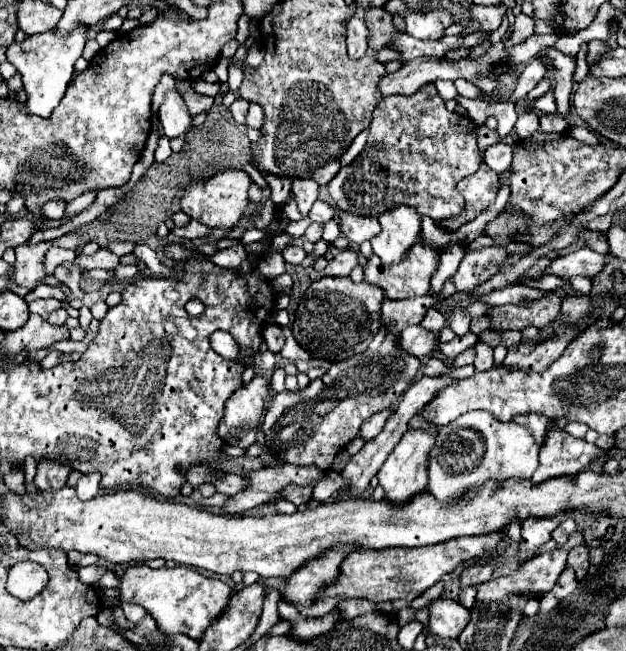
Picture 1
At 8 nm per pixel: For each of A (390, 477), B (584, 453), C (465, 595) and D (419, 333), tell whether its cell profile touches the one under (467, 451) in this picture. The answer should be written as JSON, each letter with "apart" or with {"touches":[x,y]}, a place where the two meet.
{"A":{"touches":[428,462]},"B":{"touches":[537,461]},"C":"apart","D":"apart"}

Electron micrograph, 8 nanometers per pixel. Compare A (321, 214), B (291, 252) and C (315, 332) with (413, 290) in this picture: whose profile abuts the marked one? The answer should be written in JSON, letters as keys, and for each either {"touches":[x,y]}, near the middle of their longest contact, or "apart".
{"A":"apart","B":"apart","C":{"touches":[376,286]}}

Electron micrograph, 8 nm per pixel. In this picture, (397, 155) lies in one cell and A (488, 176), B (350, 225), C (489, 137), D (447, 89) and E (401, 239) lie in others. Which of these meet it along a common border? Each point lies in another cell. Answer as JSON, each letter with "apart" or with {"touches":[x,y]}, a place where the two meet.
{"A":{"touches":[461,194]},"B":{"touches":[357,214]},"C":{"touches":[477,142]},"D":{"touches":[437,92]},"E":{"touches":[399,206]}}

